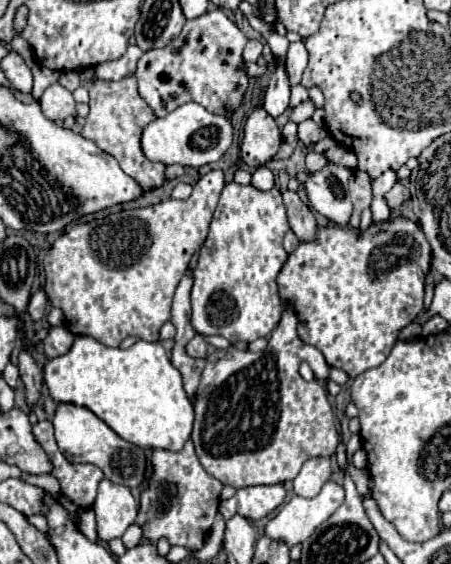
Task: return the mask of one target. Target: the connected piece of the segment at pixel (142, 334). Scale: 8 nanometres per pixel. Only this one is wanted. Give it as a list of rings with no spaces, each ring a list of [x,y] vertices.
[[[213,169],[195,183],[191,197],[185,201],[167,199],[143,209],[119,211],[105,219],[79,223],[71,231],[63,233],[47,251],[43,267],[47,279],[45,293],[51,305],[63,311],[65,327],[75,335],[91,335],[109,347],[119,347],[129,335],[151,343],[159,341],[159,329],[171,319],[175,289],[207,237],[211,215],[217,207],[223,185],[223,171]]]

